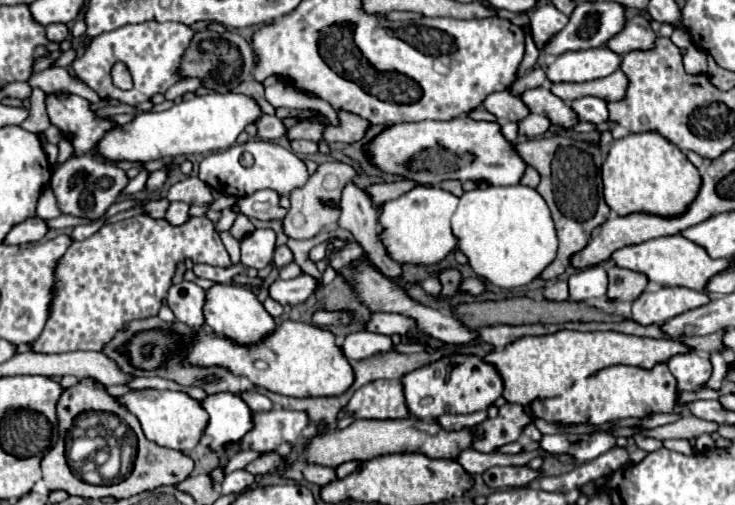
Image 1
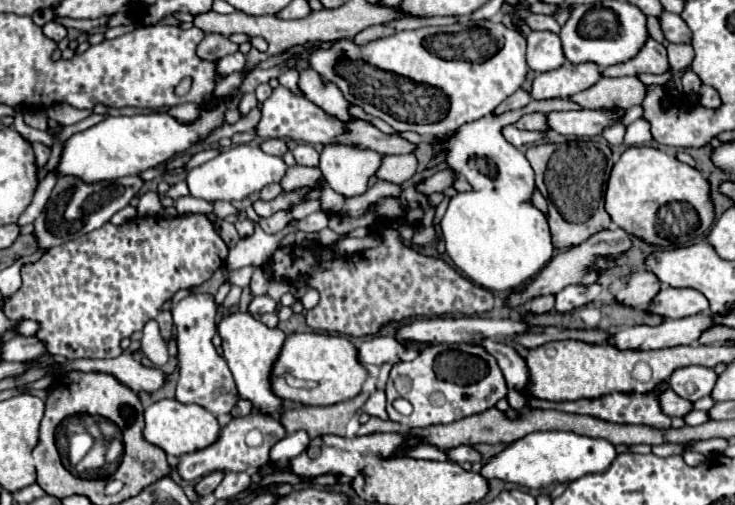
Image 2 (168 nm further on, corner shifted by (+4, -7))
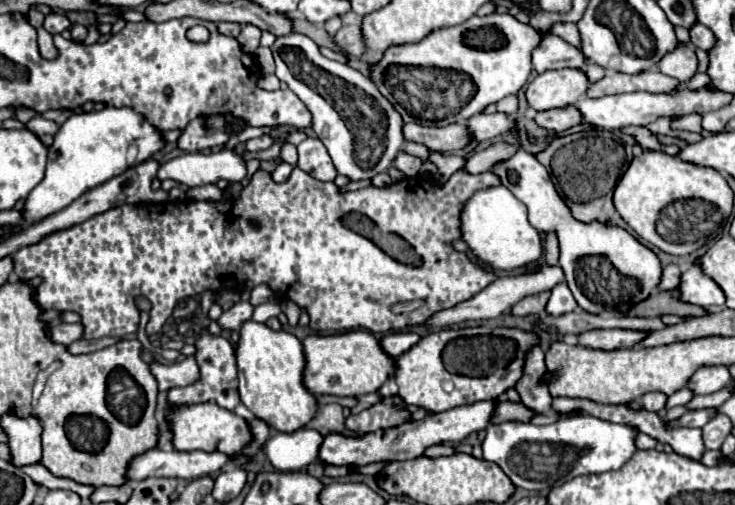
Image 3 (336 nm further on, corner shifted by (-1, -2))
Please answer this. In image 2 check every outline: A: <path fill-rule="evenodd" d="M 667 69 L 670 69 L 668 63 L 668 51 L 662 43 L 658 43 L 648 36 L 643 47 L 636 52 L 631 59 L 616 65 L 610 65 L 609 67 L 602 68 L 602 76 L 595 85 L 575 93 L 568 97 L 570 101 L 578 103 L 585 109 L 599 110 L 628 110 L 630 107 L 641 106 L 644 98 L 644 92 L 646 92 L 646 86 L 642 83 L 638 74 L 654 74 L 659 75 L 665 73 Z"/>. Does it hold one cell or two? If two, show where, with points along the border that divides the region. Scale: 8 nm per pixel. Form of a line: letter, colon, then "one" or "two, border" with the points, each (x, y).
A: two, border (602, 76), (620, 76), (637, 76)

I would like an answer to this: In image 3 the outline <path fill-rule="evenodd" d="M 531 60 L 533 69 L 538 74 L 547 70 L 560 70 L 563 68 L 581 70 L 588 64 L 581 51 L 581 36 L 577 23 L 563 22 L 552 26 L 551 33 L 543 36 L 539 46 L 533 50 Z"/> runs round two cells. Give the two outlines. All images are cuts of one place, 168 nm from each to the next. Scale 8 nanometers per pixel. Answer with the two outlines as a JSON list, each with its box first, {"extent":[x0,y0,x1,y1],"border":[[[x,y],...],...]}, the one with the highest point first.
[{"extent":[551,22,581,49],"border":[[[563,22],[552,26],[551,33],[568,42],[577,49],[581,49],[581,36],[577,23]]]},{"extent":[531,33,588,74],"border":[[[554,33],[543,36],[539,46],[533,50],[531,60],[533,69],[538,74],[542,74],[547,70],[563,68],[583,71],[588,64],[581,49],[568,45],[568,42],[557,37]]]}]

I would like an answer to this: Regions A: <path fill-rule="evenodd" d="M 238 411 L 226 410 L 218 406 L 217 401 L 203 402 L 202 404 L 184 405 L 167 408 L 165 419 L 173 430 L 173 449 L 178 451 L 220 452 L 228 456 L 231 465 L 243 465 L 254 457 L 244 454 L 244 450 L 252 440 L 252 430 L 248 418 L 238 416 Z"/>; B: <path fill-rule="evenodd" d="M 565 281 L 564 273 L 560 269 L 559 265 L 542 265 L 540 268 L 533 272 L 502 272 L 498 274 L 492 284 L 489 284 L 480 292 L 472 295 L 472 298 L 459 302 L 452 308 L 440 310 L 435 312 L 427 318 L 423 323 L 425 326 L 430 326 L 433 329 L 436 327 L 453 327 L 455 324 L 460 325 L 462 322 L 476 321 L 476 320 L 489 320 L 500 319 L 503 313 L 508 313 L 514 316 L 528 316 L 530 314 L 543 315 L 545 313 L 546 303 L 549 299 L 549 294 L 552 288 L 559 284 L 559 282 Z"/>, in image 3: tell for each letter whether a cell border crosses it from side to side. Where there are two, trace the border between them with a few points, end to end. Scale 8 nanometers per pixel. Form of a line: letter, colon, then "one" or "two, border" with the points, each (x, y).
A: one
B: two, border (550, 291), (546, 289), (522, 297), (511, 310)

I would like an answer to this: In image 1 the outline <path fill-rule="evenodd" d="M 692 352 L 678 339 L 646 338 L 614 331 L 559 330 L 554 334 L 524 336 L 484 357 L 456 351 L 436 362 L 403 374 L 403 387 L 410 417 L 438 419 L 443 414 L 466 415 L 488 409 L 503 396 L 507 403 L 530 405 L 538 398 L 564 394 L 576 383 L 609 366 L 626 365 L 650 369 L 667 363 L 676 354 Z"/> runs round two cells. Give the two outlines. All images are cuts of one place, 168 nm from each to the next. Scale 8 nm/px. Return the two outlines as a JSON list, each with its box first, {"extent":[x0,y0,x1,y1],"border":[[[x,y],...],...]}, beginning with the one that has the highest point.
[{"extent":[484,330,692,405],"border":[[[559,330],[554,334],[524,336],[484,356],[496,366],[503,380],[503,398],[507,403],[530,405],[538,398],[552,398],[564,394],[576,383],[590,378],[609,366],[626,365],[650,369],[667,363],[676,354],[692,352],[692,348],[678,339],[646,338],[614,331]]]},{"extent":[400,349,504,419],"border":[[[454,349],[452,353],[439,358],[436,362],[425,364],[421,368],[415,368],[403,374],[400,382],[410,417],[419,419],[438,419],[443,414],[466,415],[480,412],[480,410],[488,409],[497,398],[503,395],[504,391],[503,380],[499,371],[496,371],[495,365],[487,363],[479,354],[467,354]]]}]

